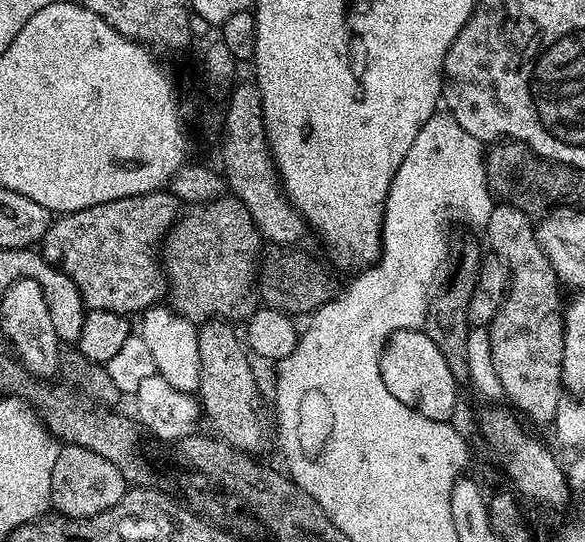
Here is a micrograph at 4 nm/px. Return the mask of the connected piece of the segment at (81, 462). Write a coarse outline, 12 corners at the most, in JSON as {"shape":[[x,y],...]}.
{"shape":[[63,445],[51,504],[65,517],[109,511],[129,482],[86,447]]}

